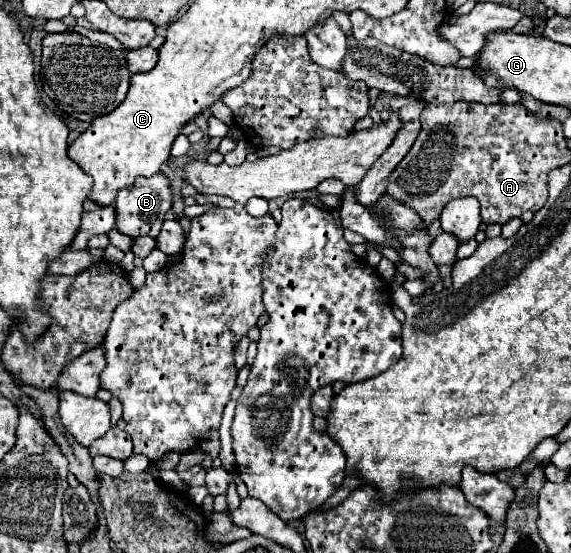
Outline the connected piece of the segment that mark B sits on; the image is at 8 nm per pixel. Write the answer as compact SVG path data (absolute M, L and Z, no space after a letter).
M157 172L151 178L137 178L137 182L131 188L125 188L117 194L117 200L115 200L117 230L131 238L145 236L145 234L157 238L171 204L173 204L173 192L171 192L169 178L165 174Z

